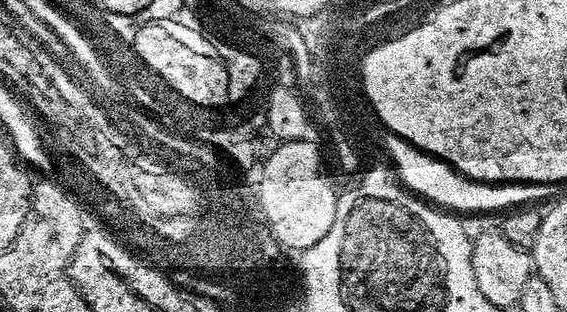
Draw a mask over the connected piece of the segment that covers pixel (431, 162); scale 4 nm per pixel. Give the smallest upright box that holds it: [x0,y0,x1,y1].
[387,134,548,212]

